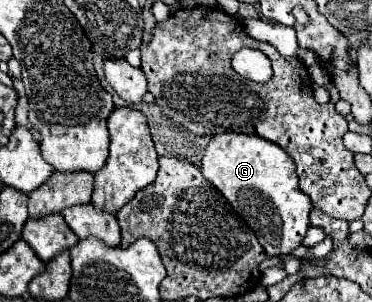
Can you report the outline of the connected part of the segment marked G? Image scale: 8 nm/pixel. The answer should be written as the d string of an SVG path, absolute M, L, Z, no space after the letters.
M235 132L217 134L209 140L209 144L205 148L205 154L201 160L201 172L231 202L235 212L251 226L251 230L255 230L259 244L265 248L265 252L269 256L285 256L291 250L295 250L297 246L301 246L301 242L311 226L309 212L313 210L313 206L311 206L311 200L307 198L307 194L301 192L295 164L289 158L289 154L285 154L285 150L267 142L261 136L247 136L247 134L235 134Z

